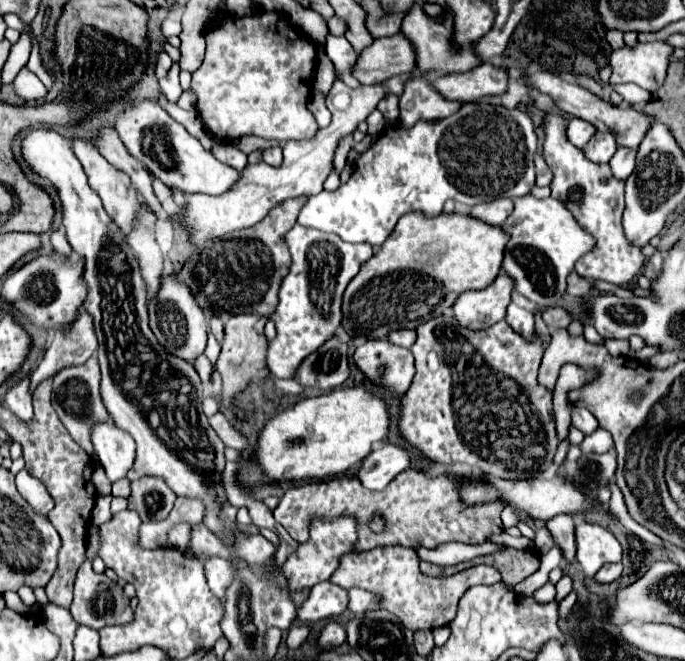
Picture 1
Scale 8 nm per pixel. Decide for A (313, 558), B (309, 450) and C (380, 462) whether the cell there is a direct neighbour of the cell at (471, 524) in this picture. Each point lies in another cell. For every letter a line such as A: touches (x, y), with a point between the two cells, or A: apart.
A: touches (331, 519)
B: touches (324, 477)
C: touches (377, 490)

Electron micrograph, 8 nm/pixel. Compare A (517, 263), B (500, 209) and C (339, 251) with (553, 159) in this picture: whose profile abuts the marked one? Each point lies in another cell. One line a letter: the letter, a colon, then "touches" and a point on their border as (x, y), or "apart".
A: touches (580, 225)
B: apart
C: apart

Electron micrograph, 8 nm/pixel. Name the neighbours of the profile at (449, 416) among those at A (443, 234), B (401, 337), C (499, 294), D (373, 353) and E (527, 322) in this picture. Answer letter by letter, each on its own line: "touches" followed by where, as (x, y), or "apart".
A: touches (431, 319)
B: touches (414, 340)
C: touches (469, 327)
D: touches (414, 372)
E: touches (517, 332)

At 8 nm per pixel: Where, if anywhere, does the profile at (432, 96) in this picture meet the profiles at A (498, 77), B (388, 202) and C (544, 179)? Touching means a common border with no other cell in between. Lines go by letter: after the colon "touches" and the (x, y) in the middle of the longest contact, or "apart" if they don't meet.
A: touches (442, 94)
B: touches (430, 119)
C: apart

